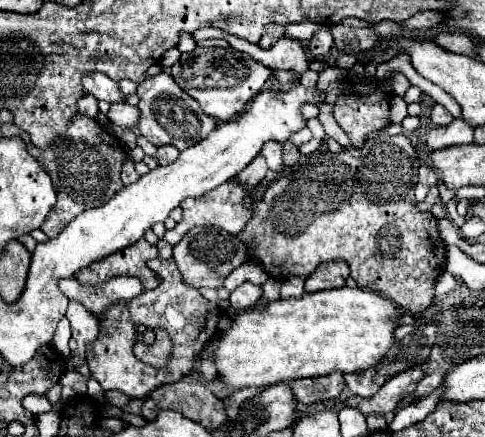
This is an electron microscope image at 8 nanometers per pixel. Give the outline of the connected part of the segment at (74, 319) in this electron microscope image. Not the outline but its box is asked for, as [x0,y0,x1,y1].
[66,301,100,357]

